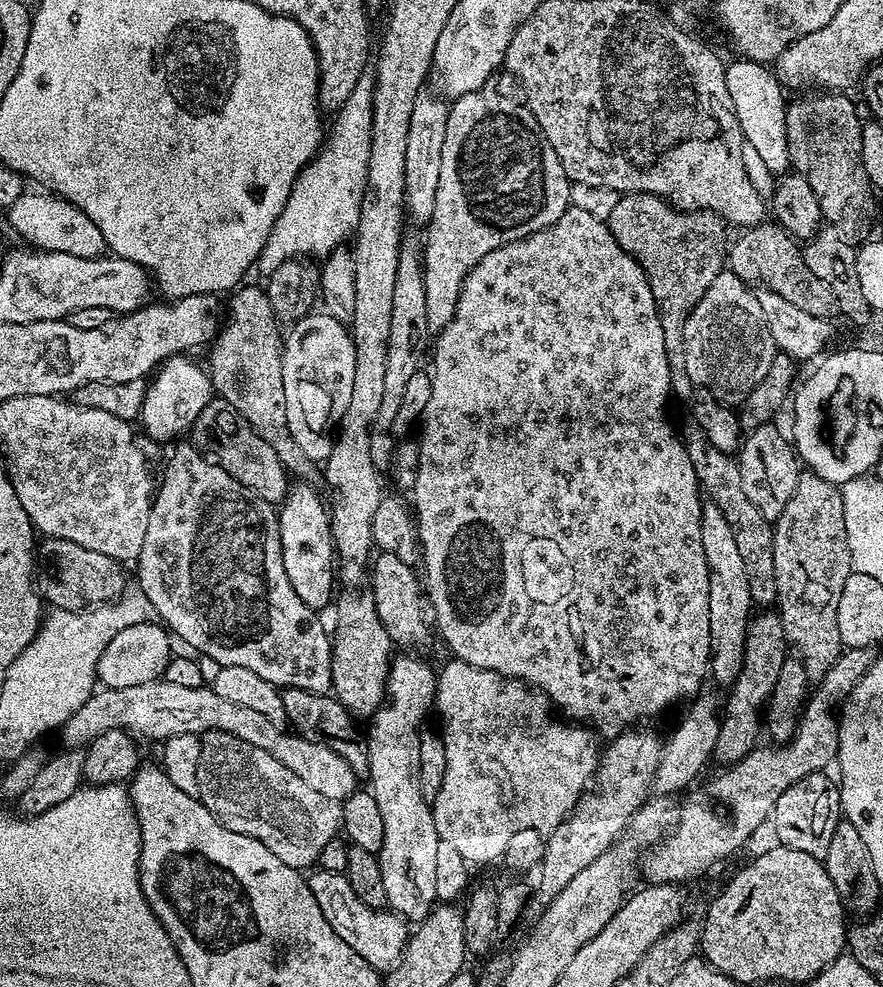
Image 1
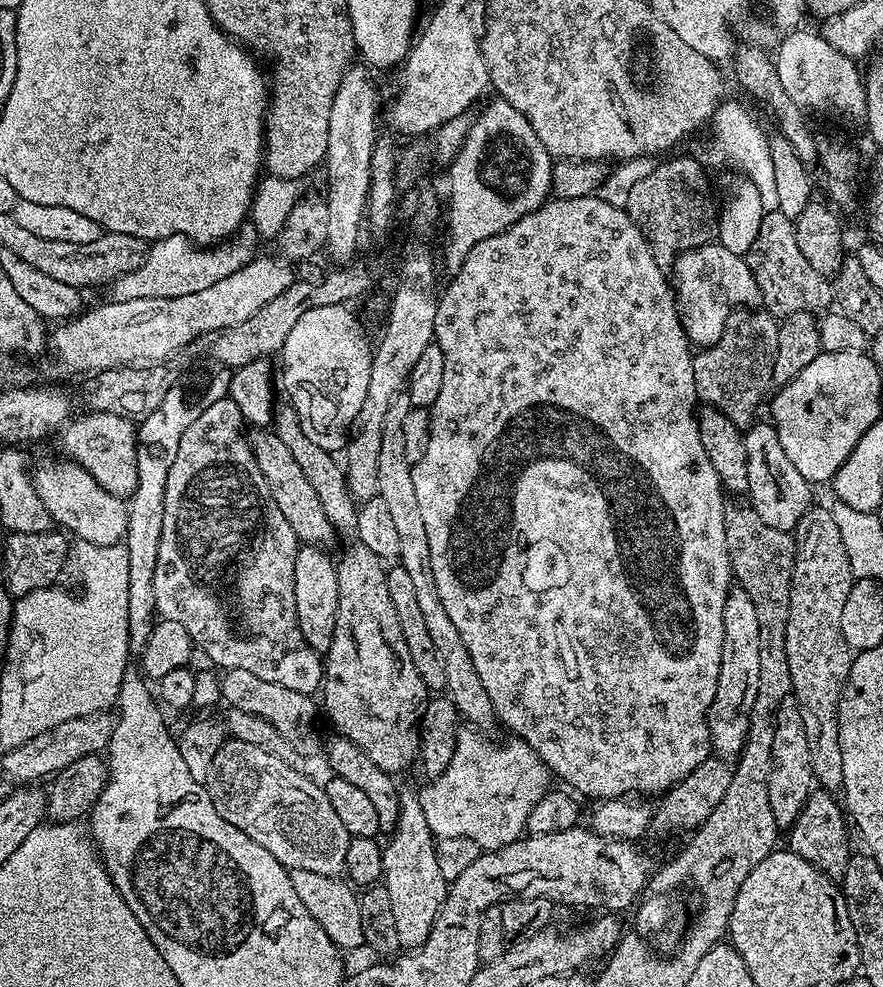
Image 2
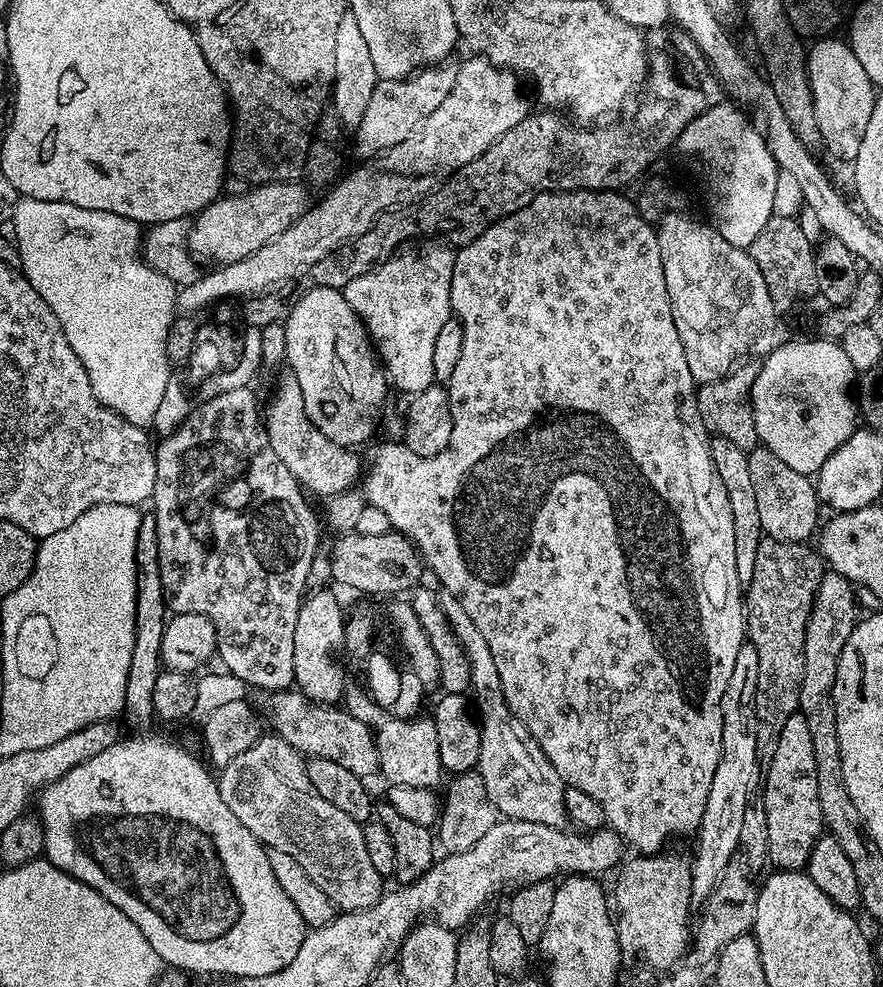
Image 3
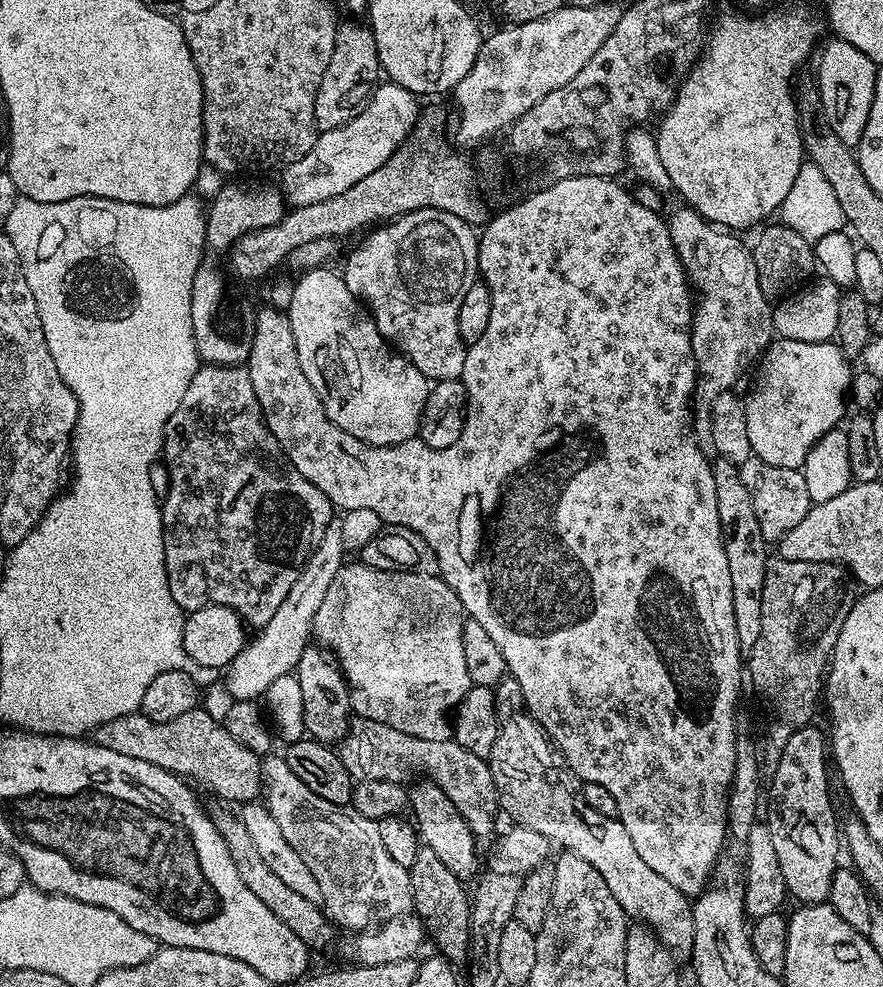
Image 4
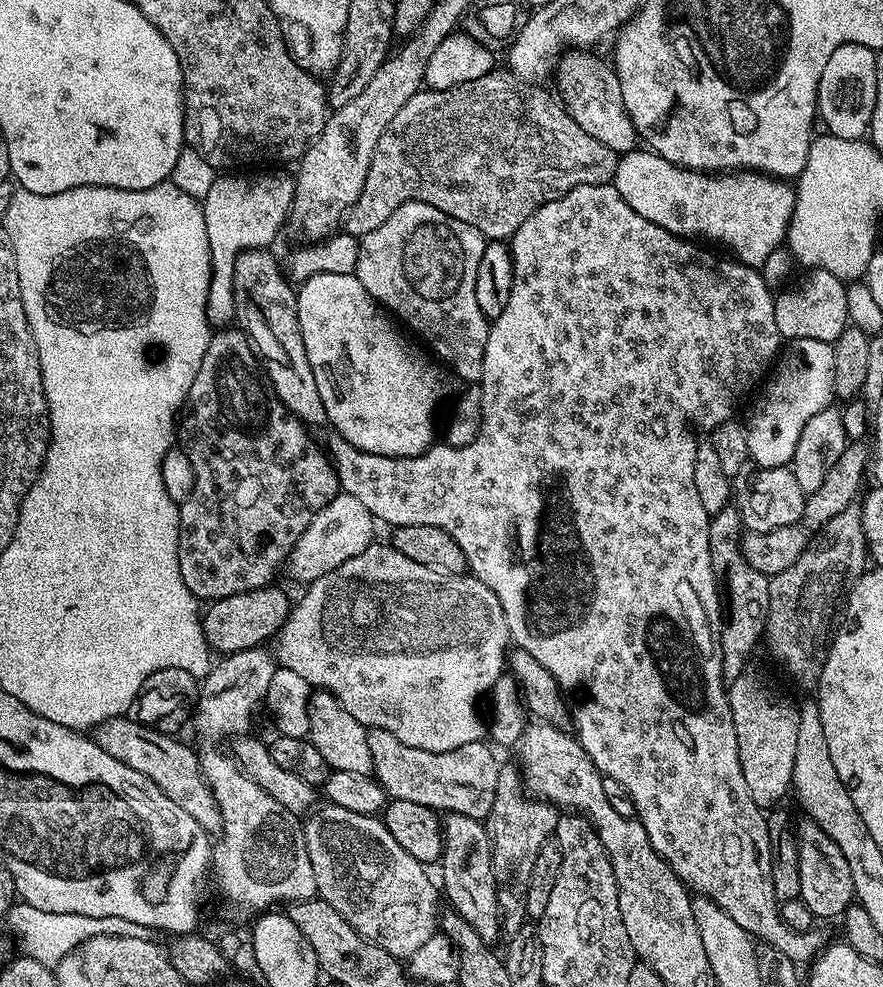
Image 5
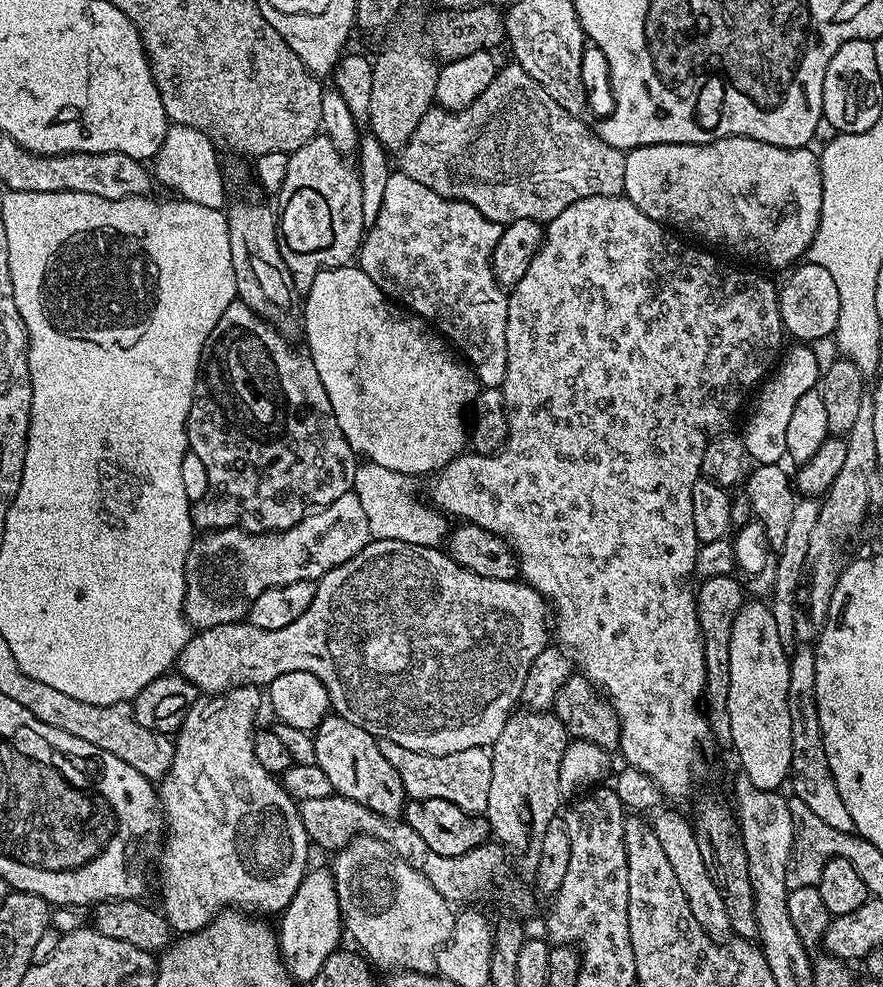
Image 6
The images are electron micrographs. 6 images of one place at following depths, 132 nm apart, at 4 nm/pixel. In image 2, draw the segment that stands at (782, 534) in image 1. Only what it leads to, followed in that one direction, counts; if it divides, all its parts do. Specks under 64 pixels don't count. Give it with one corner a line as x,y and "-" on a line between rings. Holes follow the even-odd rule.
827,507
809,508
808,513
797,522
794,535
796,561
790,582
786,658
794,699
800,707
806,730
812,775
821,789
836,794
844,786
838,710
854,655
842,634
842,610
845,609
854,577
842,534
838,534
838,525

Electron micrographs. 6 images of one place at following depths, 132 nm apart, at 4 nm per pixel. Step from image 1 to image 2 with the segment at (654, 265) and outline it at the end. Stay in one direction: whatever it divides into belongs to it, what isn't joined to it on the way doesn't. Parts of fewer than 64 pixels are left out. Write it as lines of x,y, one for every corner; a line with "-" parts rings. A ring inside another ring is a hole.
675,156
661,159
642,182
631,187
626,207
661,266
675,265
680,253
713,243
718,232
718,204
712,201
712,184
703,166
692,156

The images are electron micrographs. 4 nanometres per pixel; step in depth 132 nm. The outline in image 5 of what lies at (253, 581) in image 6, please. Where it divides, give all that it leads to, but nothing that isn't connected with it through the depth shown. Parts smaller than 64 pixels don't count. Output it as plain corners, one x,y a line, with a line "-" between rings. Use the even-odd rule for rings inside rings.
340,492
325,508
318,510
310,526
306,526
302,538
298,538
288,556
286,572
294,579
301,580
301,585
304,586
322,578
322,574
330,574
330,570
342,566
342,562
362,554
362,550
372,545
372,524
374,525
374,517
370,510
366,510
366,506
358,502
358,498

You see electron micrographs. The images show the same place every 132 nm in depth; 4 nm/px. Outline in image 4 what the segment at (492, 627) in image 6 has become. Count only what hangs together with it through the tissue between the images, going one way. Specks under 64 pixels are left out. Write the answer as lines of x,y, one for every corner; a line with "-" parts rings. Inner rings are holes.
348,562
338,570
338,578
330,582
330,590
326,590
326,598
322,598
318,614
314,614
312,636
321,649
331,653
344,673
352,693
352,711
357,717
386,722
386,726
394,726
394,730
414,738
442,742
452,739
454,713
473,685
470,670
466,670
465,619
464,606
456,591
439,574
378,570

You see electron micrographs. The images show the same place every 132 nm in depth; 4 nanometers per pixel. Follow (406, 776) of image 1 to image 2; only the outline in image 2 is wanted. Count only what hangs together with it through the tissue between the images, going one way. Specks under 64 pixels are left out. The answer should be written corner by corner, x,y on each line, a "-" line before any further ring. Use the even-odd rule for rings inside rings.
401,791
400,802
396,828
390,833
392,841
383,845
382,882
386,890
390,890
390,903
394,909
394,923
398,929
401,949
415,950
426,942
438,918
440,907
448,893
449,881
444,880
438,870
437,837
432,835
430,825
426,822
419,795
415,791

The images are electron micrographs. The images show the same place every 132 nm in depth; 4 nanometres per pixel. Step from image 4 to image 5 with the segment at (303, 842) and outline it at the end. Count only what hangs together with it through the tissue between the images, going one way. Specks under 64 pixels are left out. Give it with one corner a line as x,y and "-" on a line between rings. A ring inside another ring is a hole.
325,803
303,821
302,827
306,850
310,854
310,866
314,866
319,899
330,902
330,906
334,906
334,910
338,910
338,914
342,914
342,918
346,918
346,922
350,922
350,926
362,934
362,938
377,944
394,957
407,958
426,942
426,938
437,935
437,885
436,888
432,885
428,877
429,869
420,864
418,858
410,858
410,854
406,854
406,850
394,842
383,819
354,814
350,810
342,810
342,806
337,804

